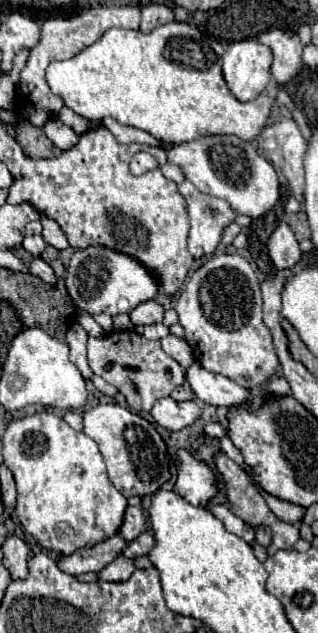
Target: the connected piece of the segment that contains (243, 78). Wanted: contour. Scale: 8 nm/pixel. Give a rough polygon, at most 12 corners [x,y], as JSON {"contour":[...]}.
{"contour":[[258,40],[230,42],[224,78],[254,100],[270,84],[272,50]]}

